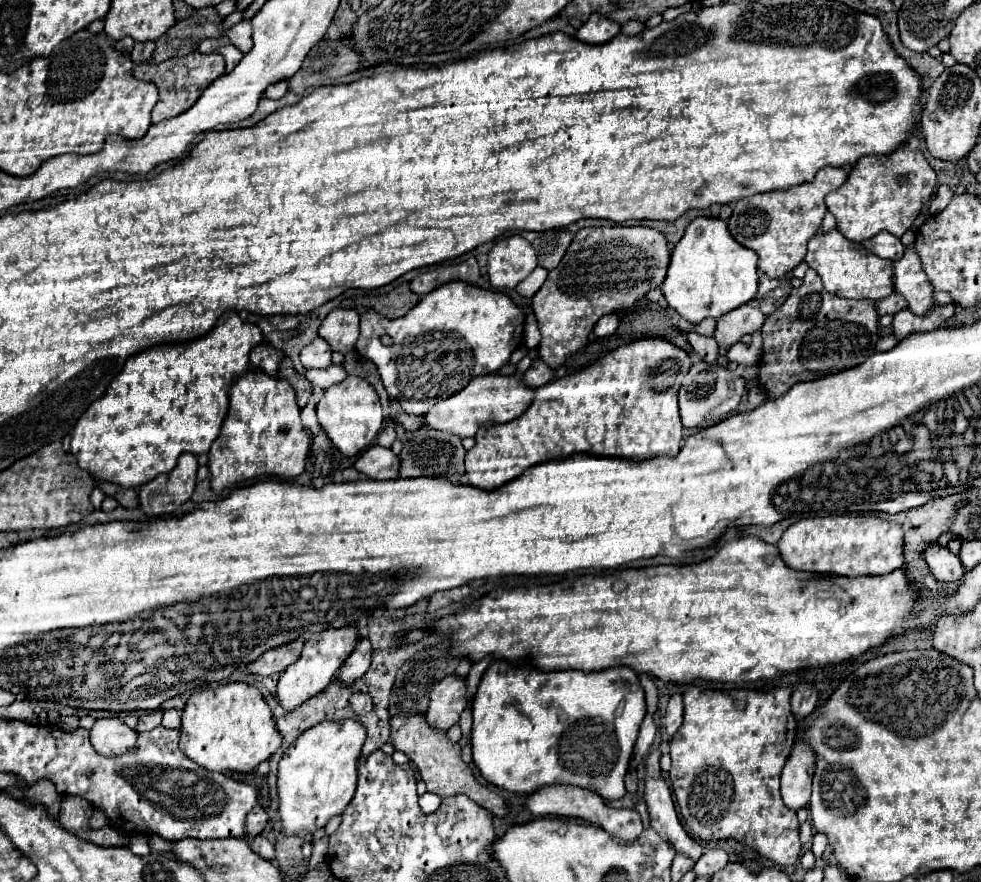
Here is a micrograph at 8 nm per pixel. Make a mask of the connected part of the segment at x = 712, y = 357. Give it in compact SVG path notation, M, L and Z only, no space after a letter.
M688 333L688 341L694 349L694 353L706 361L706 363L716 363L718 359L718 343L714 337L704 337L700 333Z

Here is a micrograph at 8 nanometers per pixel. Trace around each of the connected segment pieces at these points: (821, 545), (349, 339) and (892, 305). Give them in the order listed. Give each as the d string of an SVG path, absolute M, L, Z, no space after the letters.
M828 515L816 519L800 519L790 525L778 541L780 555L790 569L860 577L860 575L886 575L904 565L904 531L898 523L880 517L852 517L852 515Z
M332 309L320 325L320 337L330 343L332 351L348 353L358 339L358 319L354 309Z
M892 293L890 297L878 301L876 307L878 307L878 313L880 313L880 315L896 315L898 311L902 311L902 309L908 307L908 301L906 301L902 295Z

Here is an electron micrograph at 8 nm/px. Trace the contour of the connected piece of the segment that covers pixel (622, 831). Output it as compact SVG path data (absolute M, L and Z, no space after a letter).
M552 785L544 787L530 797L526 797L526 807L534 815L564 815L564 817L576 817L590 821L602 829L606 829L610 835L622 839L622 841L634 841L642 833L644 825L640 815L634 809L614 809L608 807L602 797L590 789L580 789L580 787L570 787L570 785Z

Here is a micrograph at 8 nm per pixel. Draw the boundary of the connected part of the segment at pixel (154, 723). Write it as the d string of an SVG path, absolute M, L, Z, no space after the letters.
M162 711L146 713L146 715L142 715L142 717L140 717L136 731L138 731L138 733L142 733L142 731L150 731L150 729L158 727L158 725L160 725L160 721L162 721Z

